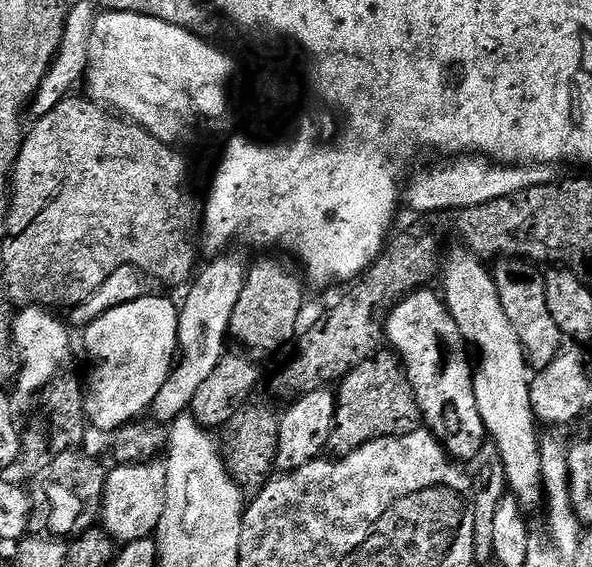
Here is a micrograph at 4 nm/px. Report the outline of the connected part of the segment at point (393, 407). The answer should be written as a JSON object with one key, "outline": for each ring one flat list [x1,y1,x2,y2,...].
{"outline":[[370,359,340,379,341,390,336,390,336,417,333,430,330,431,329,445,340,451,352,451,382,435,393,435,398,432,401,413,397,410,397,397,389,393,392,385,401,385,402,374,378,359]]}

